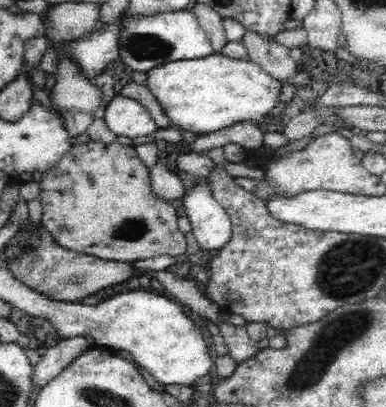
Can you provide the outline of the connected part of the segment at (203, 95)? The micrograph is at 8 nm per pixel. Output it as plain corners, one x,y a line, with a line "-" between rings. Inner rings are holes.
211,54
201,59
167,62
165,63
165,65
161,65
161,67
155,67
153,71
149,71
149,73
146,73
146,74
147,74
147,80
144,82
144,85
148,87
148,90
151,92
151,95
155,96
155,99
157,99
157,101
159,102
159,105
161,105
161,107
163,108
165,115
168,117
168,121
170,121
170,125
172,125
173,128
178,128
179,130
191,131
191,133
199,133
199,134
208,134
208,133
223,129
224,127
232,126
234,123
237,123
237,122
244,122
247,120
255,121
255,119
259,119
261,115
264,115
267,117
267,113
271,111
271,107
273,107
273,105
279,104
277,103
277,99
279,99
279,91
281,91
281,83
279,83
279,81
285,81
285,80
275,80
271,75
269,75
269,73
265,72
259,65
256,65
256,63
253,63
251,60
231,59
227,56
223,56
223,54

